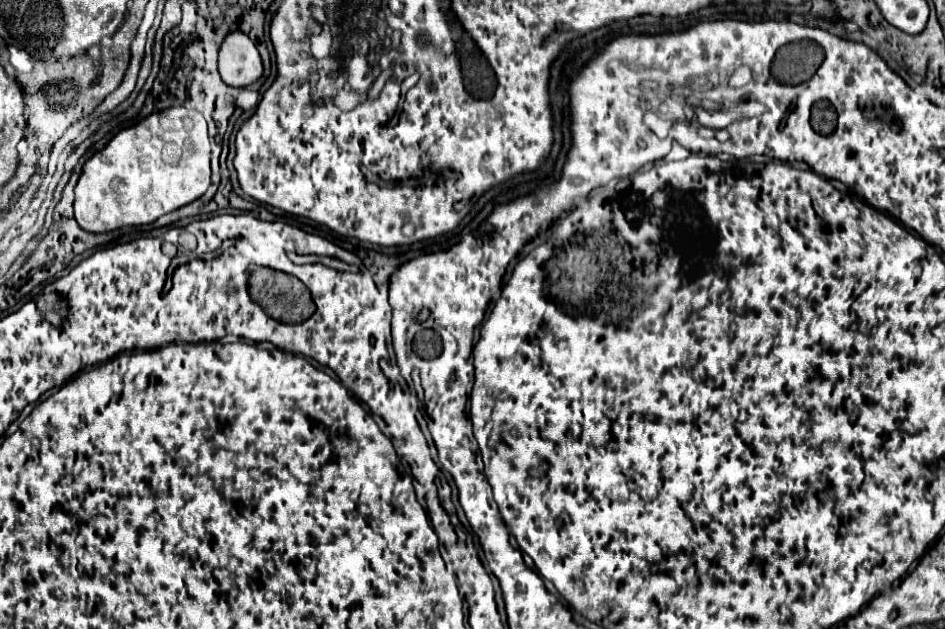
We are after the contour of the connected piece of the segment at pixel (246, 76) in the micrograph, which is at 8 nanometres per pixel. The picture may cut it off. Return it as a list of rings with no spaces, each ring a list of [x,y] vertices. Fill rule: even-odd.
[[[235,31],[229,33],[219,51],[219,73],[229,87],[249,87],[263,75],[263,61],[253,41]]]

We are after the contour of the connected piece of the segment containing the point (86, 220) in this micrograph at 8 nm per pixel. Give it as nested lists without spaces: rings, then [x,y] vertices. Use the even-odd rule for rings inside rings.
[[[171,107],[159,113],[149,115],[141,123],[119,131],[111,143],[95,153],[83,167],[79,183],[75,187],[75,219],[83,231],[89,233],[107,233],[121,227],[147,225],[159,219],[165,213],[171,213],[195,199],[199,199],[211,177],[211,141],[207,135],[205,117],[187,107]]]

